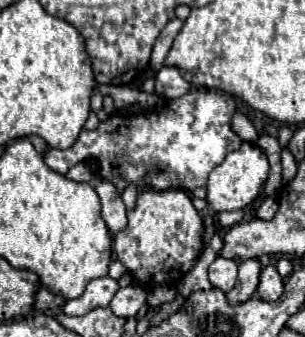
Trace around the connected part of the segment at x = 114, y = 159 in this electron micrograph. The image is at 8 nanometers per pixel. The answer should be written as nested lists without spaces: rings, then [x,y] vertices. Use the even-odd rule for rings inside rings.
[[[192,89],[190,93],[168,101],[160,111],[152,111],[148,115],[138,115],[138,117],[122,117],[122,115],[110,115],[96,131],[82,131],[78,141],[72,145],[68,151],[58,151],[58,149],[48,149],[44,155],[44,161],[48,167],[54,171],[66,175],[70,167],[82,161],[98,161],[98,175],[116,183],[118,191],[130,183],[134,183],[138,189],[142,187],[152,187],[152,189],[186,189],[192,191],[194,187],[204,187],[210,171],[220,165],[226,157],[226,153],[234,151],[240,147],[240,137],[230,129],[230,119],[236,111],[236,97],[226,95],[226,93],[214,93],[214,91],[198,91]]]

